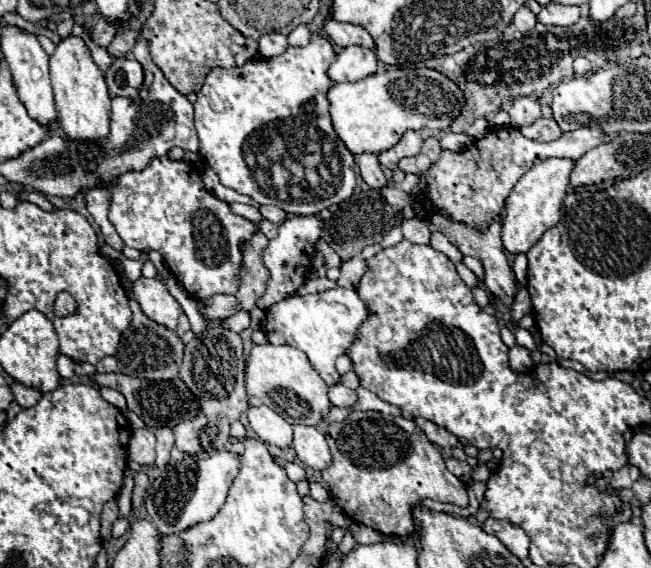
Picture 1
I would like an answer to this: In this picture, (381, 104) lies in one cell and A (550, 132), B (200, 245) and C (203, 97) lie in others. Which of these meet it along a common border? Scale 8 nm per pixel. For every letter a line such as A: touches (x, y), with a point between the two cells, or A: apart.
A: apart
B: apart
C: touches (333, 124)

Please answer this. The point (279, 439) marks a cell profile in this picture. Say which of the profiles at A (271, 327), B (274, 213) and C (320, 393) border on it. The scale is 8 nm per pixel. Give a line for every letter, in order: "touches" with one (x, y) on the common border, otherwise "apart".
A: apart
B: apart
C: touches (275, 411)

